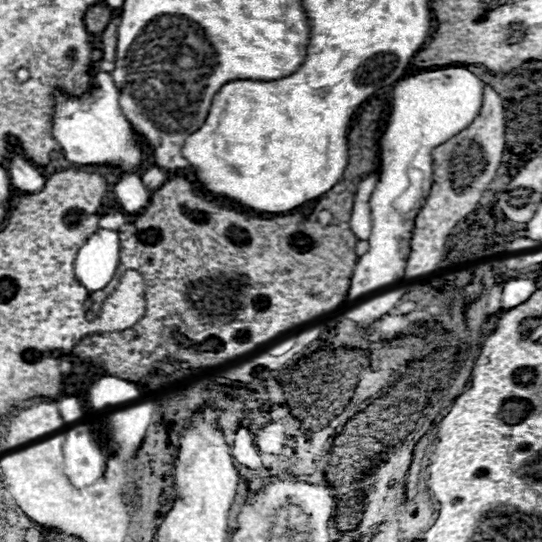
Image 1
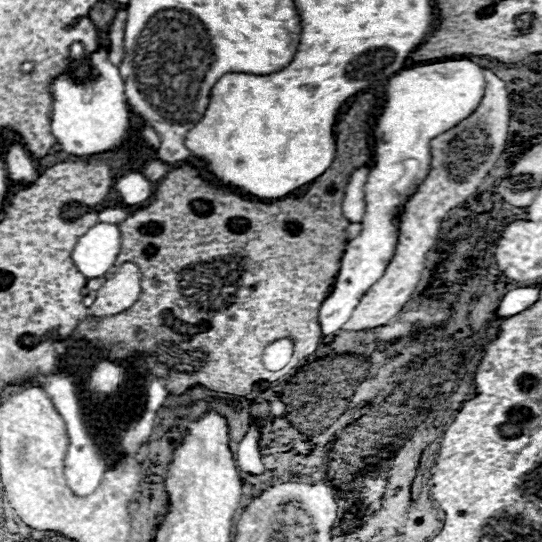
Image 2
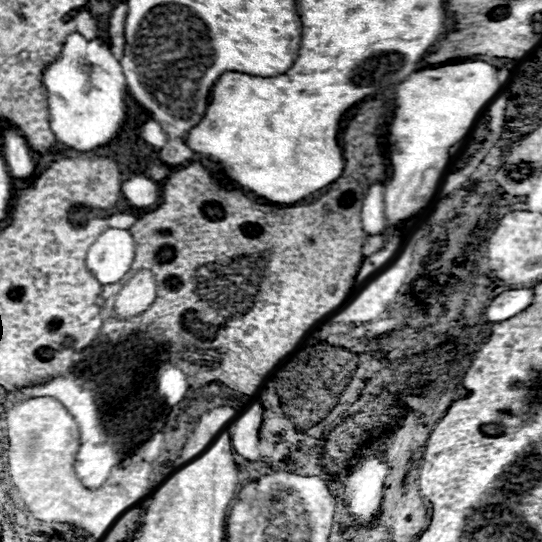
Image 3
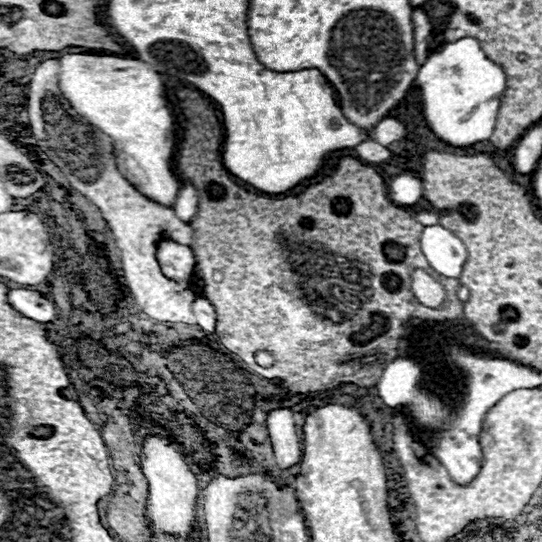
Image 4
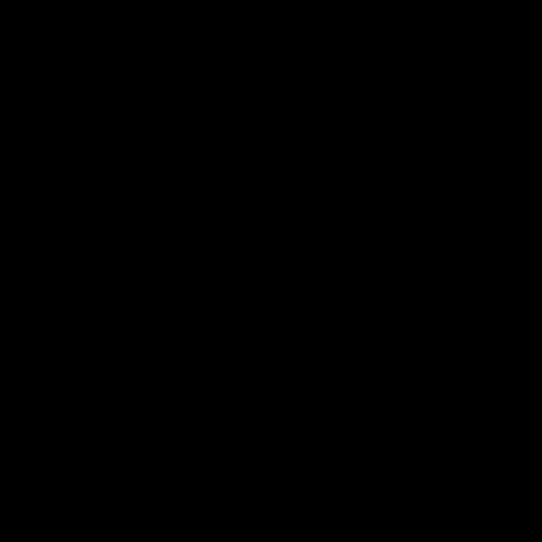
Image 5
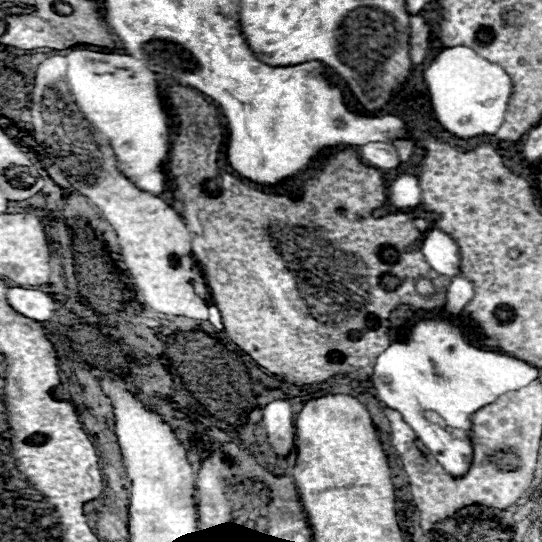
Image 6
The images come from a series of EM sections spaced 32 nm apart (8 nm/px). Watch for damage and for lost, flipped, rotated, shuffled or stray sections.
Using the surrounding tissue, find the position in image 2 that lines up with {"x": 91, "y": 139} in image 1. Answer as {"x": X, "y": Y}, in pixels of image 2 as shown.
{"x": 93, "y": 133}

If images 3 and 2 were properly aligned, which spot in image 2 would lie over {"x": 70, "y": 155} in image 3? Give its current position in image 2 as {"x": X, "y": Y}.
{"x": 67, "y": 156}

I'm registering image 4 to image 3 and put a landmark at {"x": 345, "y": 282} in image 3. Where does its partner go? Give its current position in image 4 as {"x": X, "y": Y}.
{"x": 206, "y": 268}

